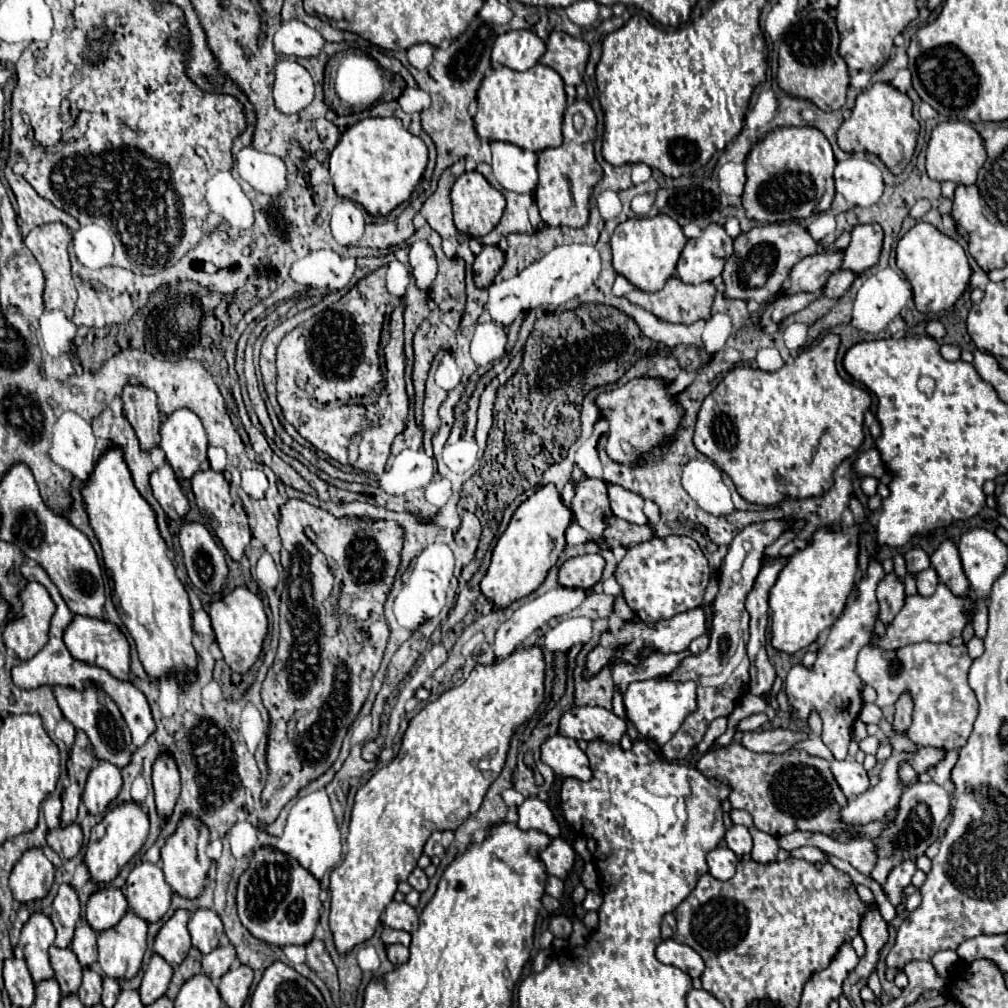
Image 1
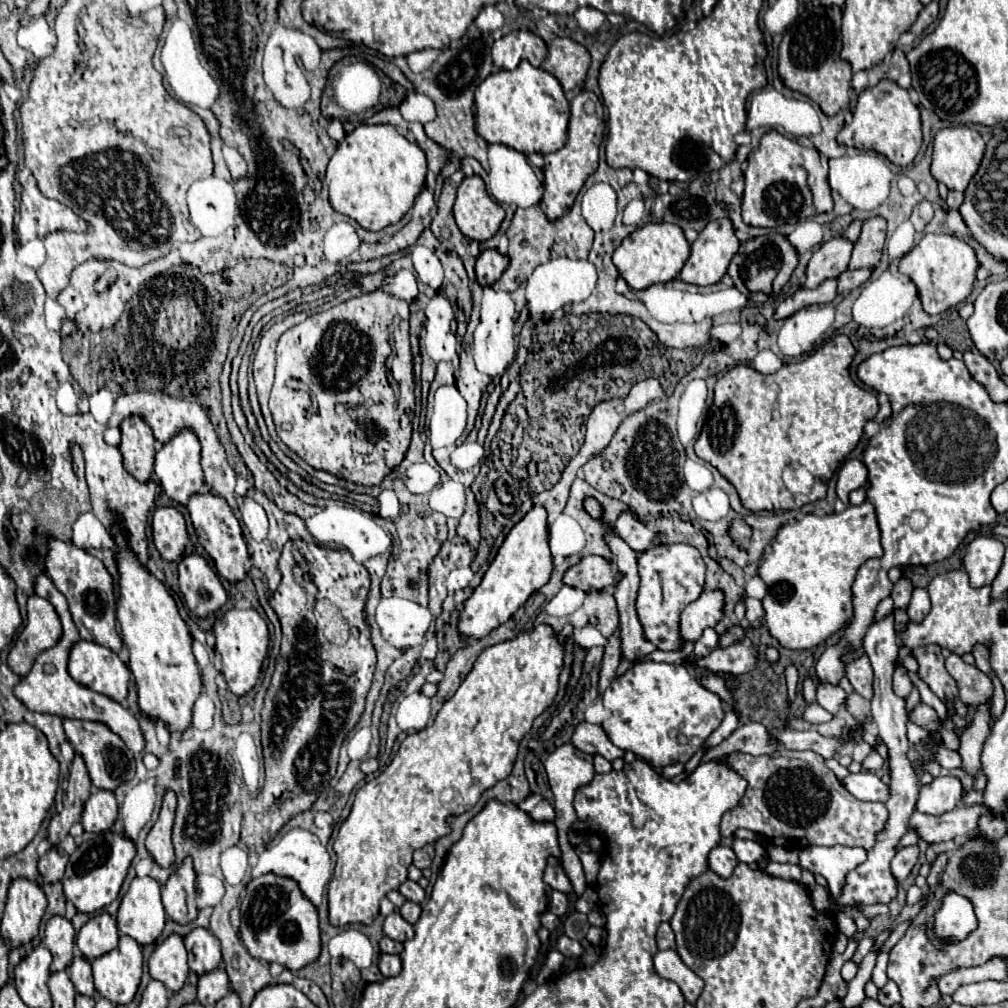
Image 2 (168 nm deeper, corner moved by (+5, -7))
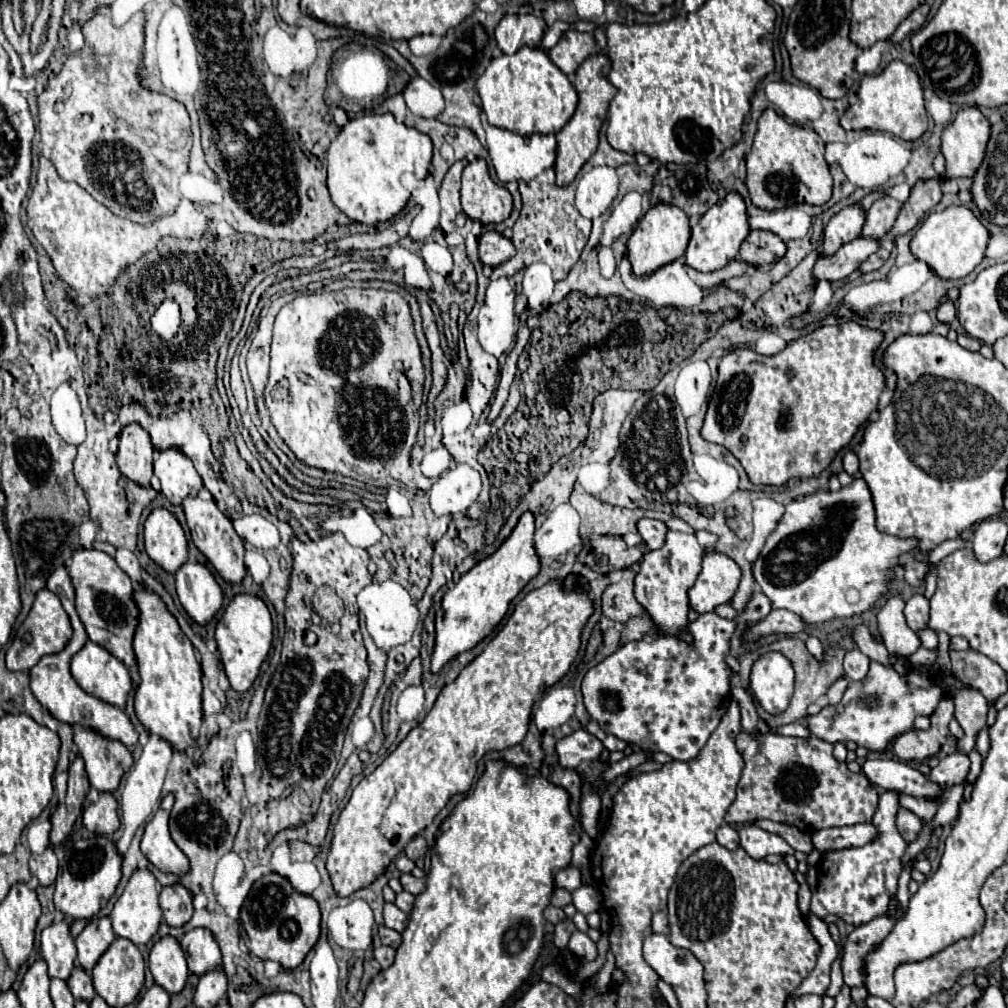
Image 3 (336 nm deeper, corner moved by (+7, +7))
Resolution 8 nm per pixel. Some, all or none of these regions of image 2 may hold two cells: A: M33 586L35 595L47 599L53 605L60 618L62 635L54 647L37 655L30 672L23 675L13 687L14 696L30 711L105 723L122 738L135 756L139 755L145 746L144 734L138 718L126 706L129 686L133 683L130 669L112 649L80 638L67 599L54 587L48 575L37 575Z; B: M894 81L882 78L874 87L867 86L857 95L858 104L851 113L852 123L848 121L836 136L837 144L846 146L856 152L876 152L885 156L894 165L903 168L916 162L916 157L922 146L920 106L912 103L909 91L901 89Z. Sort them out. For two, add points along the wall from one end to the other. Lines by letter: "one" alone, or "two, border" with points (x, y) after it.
A: two, border (80, 639), (68, 651), (67, 672), (97, 692), (125, 703)
B: one

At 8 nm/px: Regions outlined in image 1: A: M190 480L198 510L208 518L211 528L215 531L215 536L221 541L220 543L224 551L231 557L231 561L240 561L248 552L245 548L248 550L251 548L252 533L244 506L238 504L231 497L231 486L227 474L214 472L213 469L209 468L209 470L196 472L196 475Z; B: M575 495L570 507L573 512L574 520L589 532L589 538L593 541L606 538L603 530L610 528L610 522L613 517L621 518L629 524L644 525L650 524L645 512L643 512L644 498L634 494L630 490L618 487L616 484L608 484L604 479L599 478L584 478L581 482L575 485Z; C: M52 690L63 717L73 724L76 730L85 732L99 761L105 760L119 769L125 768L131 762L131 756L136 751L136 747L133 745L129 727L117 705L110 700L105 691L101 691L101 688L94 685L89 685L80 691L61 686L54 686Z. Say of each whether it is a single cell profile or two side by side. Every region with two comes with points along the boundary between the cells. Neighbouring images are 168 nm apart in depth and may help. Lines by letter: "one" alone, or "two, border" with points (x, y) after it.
A: one
B: two, border (607, 483), (608, 504), (615, 516)
C: one

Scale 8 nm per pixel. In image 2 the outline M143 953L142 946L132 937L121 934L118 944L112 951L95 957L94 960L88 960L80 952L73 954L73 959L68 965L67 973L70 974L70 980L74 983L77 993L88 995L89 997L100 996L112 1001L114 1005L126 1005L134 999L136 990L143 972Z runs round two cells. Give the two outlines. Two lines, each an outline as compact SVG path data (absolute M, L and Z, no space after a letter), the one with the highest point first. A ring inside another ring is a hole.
M121 934L112 951L91 960L97 996L126 1005L134 999L143 972L142 946Z
M76 951L70 965L68 965L67 973L70 974L70 980L74 983L77 993L89 997L97 996L91 960Z

